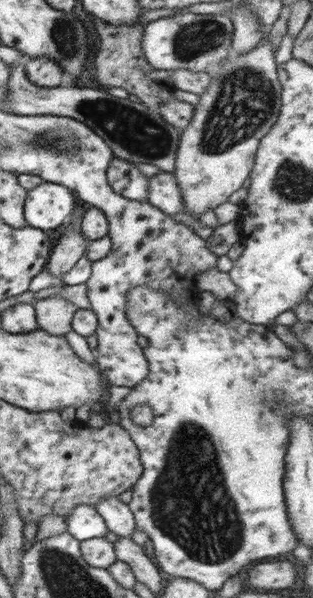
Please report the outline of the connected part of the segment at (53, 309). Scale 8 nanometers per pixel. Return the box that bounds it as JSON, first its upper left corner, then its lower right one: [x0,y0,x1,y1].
[33,294,76,336]

